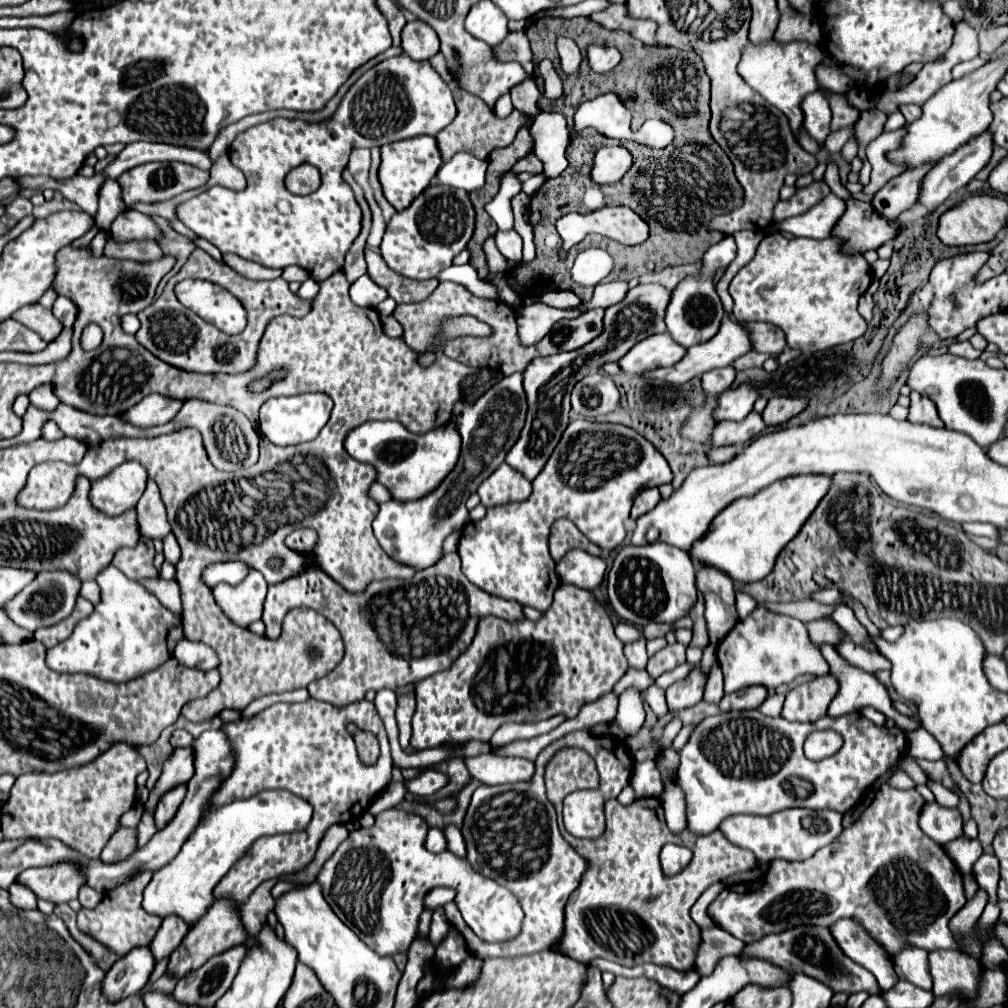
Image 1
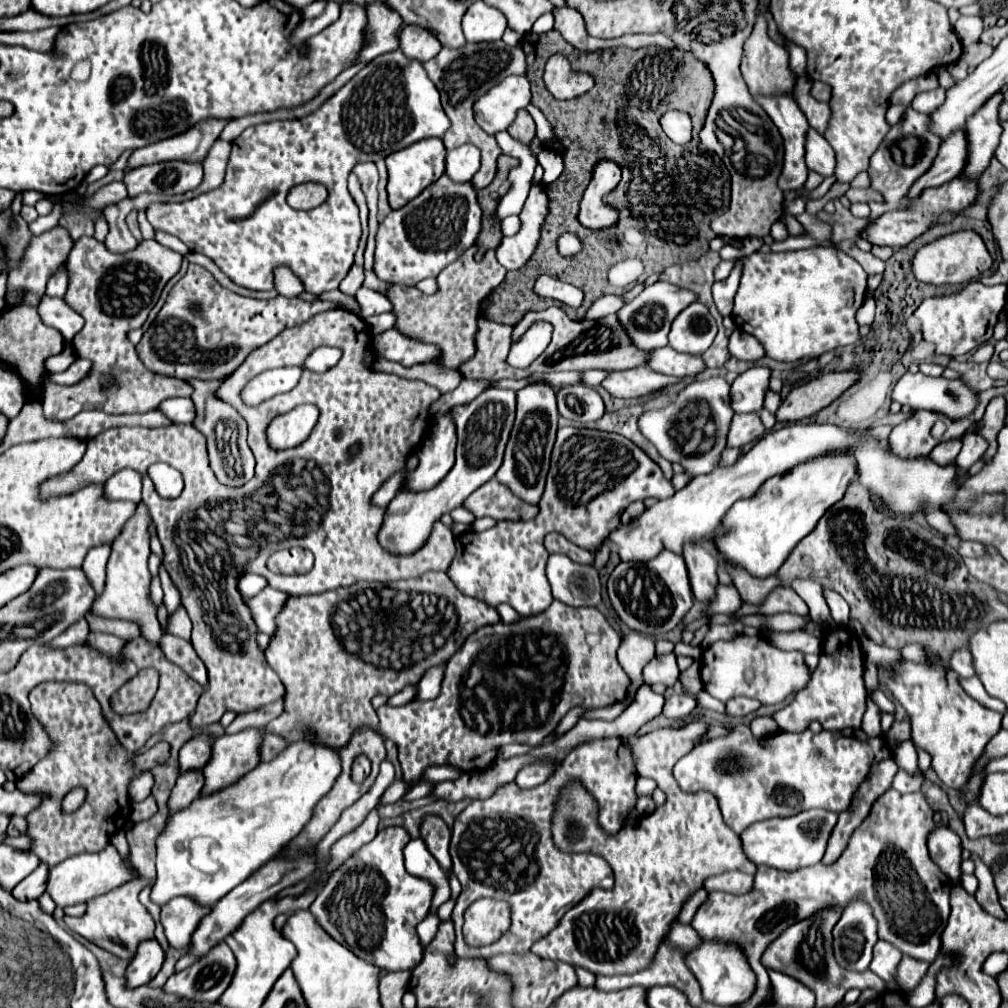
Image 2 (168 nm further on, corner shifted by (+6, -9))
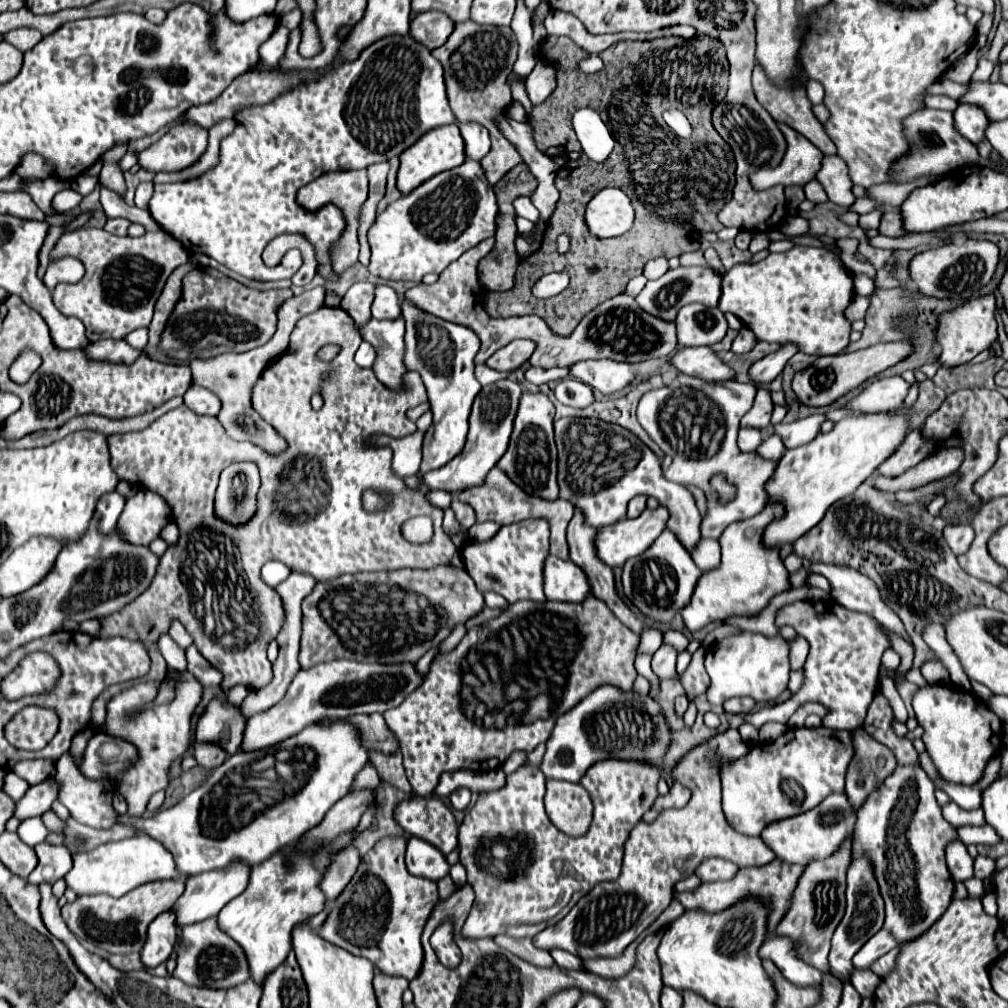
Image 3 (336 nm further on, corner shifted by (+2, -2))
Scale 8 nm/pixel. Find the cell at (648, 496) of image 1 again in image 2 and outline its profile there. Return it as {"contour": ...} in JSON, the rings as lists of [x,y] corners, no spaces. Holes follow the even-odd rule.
{"contour":[[[635,501],[635,503],[631,503],[631,505],[625,509],[625,513],[621,515],[621,523],[625,525],[625,523],[633,521],[633,519],[635,519],[635,517],[639,517],[643,511],[645,511],[645,505],[643,505],[643,501]]]}

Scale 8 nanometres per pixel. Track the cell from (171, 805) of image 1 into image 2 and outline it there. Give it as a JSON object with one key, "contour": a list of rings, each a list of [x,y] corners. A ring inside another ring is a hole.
{"contour":[[[189,771],[189,773],[179,775],[177,777],[177,783],[171,789],[171,795],[167,799],[169,815],[173,815],[179,809],[185,809],[187,805],[191,805],[191,801],[195,801],[195,797],[199,797],[201,785],[203,785],[201,771]]]}

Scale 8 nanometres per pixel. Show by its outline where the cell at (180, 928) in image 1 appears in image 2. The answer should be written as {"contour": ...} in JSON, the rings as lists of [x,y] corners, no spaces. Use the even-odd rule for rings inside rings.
{"contour":[[[177,897],[161,907],[161,923],[169,945],[175,949],[185,949],[205,913],[209,913],[209,907],[199,907],[187,897]]]}

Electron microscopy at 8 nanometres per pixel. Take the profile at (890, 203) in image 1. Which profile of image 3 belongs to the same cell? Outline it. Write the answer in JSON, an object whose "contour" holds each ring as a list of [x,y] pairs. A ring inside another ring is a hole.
{"contour":[[[959,104],[955,110],[955,126],[957,130],[973,144],[985,138],[985,128],[991,120],[985,116],[985,110],[977,104]]]}

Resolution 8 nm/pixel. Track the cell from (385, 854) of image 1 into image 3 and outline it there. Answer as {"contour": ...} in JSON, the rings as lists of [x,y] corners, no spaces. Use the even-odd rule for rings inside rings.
{"contour":[[[383,838],[361,860],[353,882],[333,902],[319,936],[353,956],[367,958],[383,974],[401,976],[411,982],[419,976],[423,964],[421,930],[433,902],[437,902],[437,884],[411,876],[405,868],[405,840]]]}

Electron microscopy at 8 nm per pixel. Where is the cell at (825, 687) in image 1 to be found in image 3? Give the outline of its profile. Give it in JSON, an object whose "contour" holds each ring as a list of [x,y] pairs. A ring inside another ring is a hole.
{"contour":[[[817,600],[817,602],[793,602],[777,612],[775,626],[791,626],[799,636],[809,642],[807,664],[803,666],[803,686],[785,702],[763,708],[759,712],[747,714],[745,720],[755,728],[761,728],[767,722],[781,722],[793,716],[793,712],[807,704],[819,702],[829,708],[829,714],[823,718],[823,726],[831,730],[855,730],[861,726],[865,718],[865,710],[869,708],[873,696],[879,692],[879,666],[881,656],[887,648],[891,648],[887,632],[881,624],[867,616],[843,606],[837,606],[833,600]]]}

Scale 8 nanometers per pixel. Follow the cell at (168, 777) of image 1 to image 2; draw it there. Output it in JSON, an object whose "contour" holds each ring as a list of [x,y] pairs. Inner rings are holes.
{"contour":[[[199,735],[187,741],[179,751],[179,773],[191,771],[191,769],[203,769],[205,761],[209,761],[209,749],[211,749],[211,737]]]}

